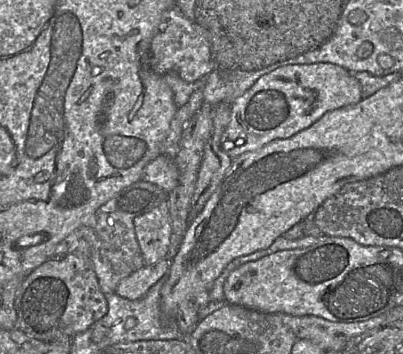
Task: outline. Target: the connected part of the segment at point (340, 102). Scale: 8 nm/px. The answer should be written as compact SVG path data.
M332 63L287 65L262 76L231 104L231 119L221 138L222 150L234 159L276 139L304 130L325 113L357 104L362 87L354 74Z

